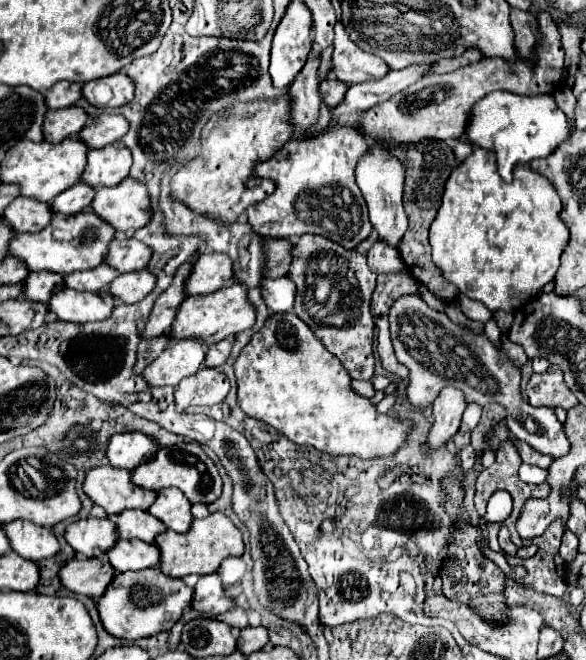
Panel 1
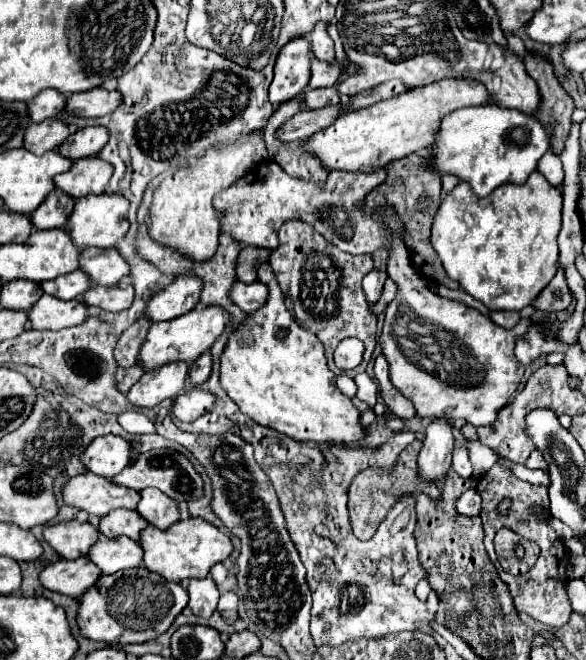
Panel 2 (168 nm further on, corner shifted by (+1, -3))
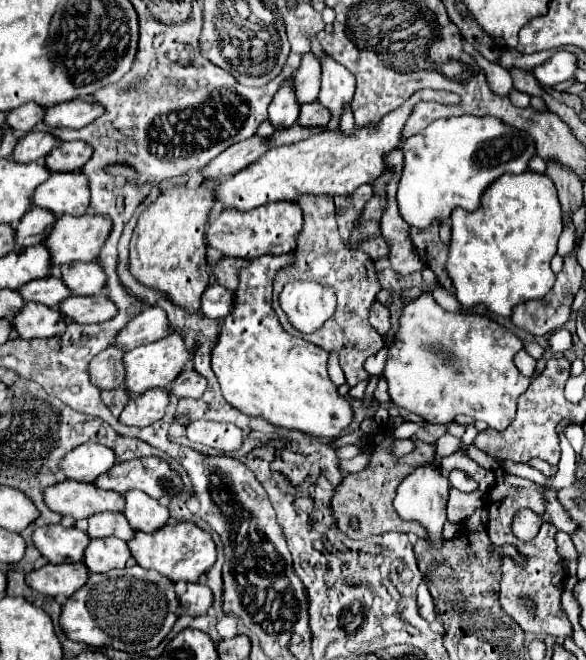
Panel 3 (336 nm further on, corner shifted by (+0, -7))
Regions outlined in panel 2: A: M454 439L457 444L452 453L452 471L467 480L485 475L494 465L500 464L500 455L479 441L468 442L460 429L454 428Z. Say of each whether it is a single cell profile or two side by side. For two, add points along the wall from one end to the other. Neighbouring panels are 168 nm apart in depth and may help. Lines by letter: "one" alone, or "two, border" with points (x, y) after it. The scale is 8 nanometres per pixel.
A: two, border (457, 445), (463, 446), (468, 452), (472, 463), (472, 472)

